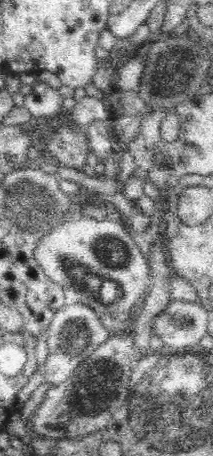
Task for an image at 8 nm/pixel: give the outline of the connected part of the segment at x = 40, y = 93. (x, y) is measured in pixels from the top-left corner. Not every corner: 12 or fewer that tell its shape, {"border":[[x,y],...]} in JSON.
{"border":[[36,81],[24,106],[34,120],[61,113],[64,97]]}

